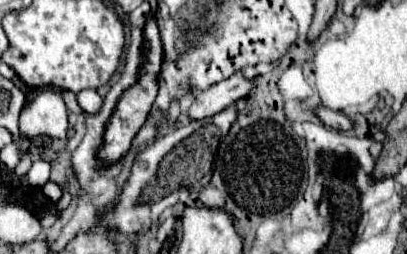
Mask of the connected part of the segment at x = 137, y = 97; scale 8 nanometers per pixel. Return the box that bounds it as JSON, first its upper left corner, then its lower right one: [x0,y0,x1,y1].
[99,18,163,164]

